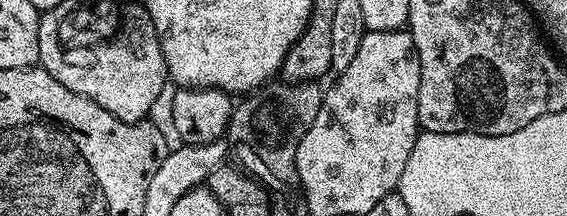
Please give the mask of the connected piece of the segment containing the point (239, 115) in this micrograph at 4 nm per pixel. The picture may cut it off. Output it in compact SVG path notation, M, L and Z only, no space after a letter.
M269 82L256 91L247 93L244 100L235 105L232 109L232 117L228 123L226 133L227 143L231 151L236 152L239 167L247 172L249 176L255 176L269 193L281 196L284 200L301 199L300 179L296 169L296 155L298 154L298 142L302 142L302 134L310 130L310 122L318 118L318 110L324 101L325 89L316 82L307 84L285 84L283 82Z

